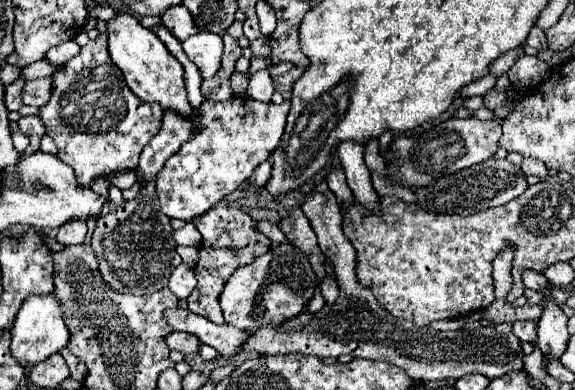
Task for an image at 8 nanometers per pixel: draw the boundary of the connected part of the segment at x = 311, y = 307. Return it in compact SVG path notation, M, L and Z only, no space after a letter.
M317 282L317 287L315 287L315 295L313 296L313 299L309 302L307 306L307 311L312 314L319 312L325 305L320 285L321 282Z

